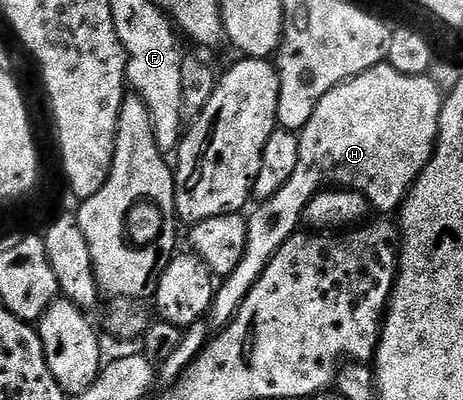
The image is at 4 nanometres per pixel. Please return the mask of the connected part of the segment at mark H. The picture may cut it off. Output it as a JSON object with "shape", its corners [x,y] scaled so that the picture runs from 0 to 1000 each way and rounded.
{"shape":[[[825,155],[814,168],[717,220],[693,248],[689,265],[680,265],[672,305],[663,305],[663,315],[646,333],[650,353],[641,360],[641,403],[633,410],[624,453],[583,500],[568,503],[546,533],[536,533],[533,625],[525,625],[516,665],[508,665],[499,688],[484,693],[462,728],[460,760],[451,768],[447,793],[451,810],[475,825],[503,803],[503,790],[516,765],[525,765],[542,715],[559,705],[590,638],[607,623],[611,605],[620,605],[644,578],[663,505],[672,505],[676,490],[687,490],[704,475],[752,475],[786,490],[823,535],[855,533],[875,508],[875,490],[935,390],[935,375],[944,365],[944,305],[952,298],[955,258],[957,233],[924,188],[862,185],[862,175],[847,170],[838,155]]]}

